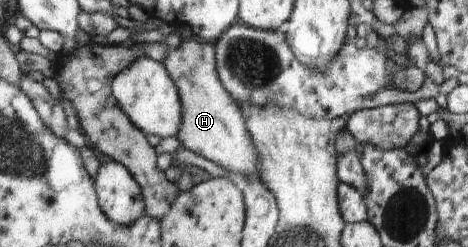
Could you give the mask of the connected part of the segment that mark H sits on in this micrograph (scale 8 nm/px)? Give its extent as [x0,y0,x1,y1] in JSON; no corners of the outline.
[161,37,260,179]

